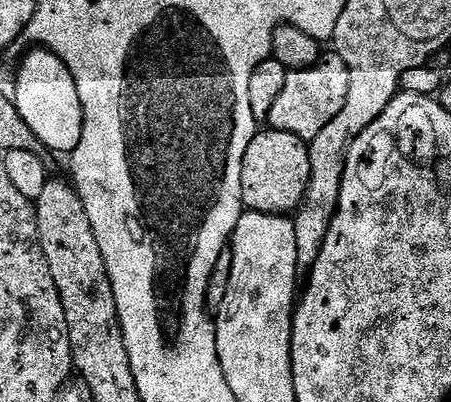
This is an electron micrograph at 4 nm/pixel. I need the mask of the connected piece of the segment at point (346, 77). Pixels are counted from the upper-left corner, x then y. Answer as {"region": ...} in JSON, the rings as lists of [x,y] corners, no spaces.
{"region":[[[328,52],[310,68],[290,70],[286,76],[286,84],[274,100],[274,108],[270,108],[267,125],[274,130],[290,132],[294,136],[311,140],[342,112],[342,104],[346,104],[346,92],[350,92],[350,72],[342,60],[334,52]]]}

